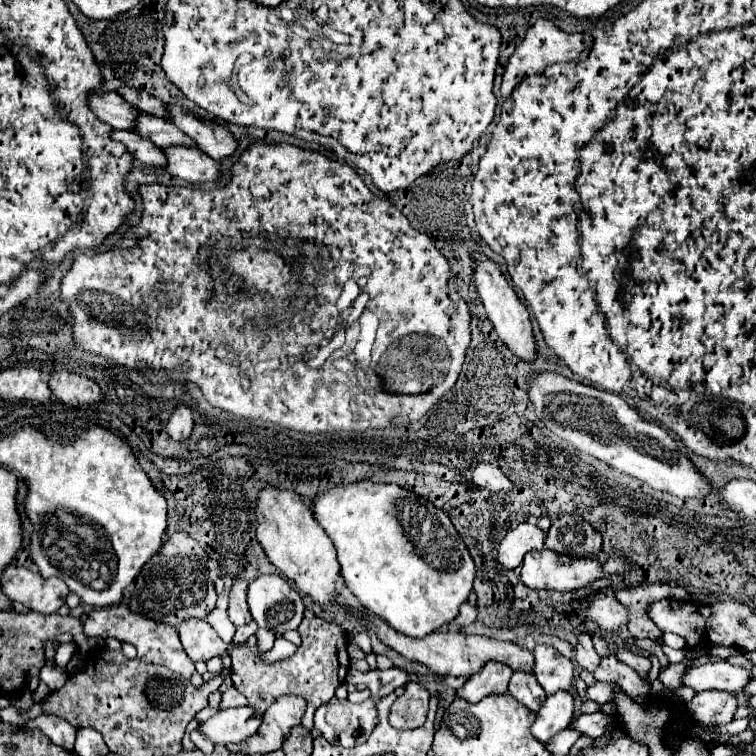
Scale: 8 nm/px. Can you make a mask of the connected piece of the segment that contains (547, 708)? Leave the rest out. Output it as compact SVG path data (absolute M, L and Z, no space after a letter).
M558 691L550 695L546 703L540 707L536 721L532 725L532 735L540 743L548 743L554 735L568 729L574 721L574 699L568 691Z

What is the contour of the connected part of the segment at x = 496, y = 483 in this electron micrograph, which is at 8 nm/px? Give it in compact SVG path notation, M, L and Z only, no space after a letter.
M478 463L474 469L472 469L472 479L478 487L484 487L484 489L490 489L492 493L496 491L512 491L512 483L510 479L504 477L504 473L500 471L500 467L496 465L488 465L488 463Z

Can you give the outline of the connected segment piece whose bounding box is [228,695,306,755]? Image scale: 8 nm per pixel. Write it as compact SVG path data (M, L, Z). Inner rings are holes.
M284 695L276 699L276 703L272 703L270 709L264 713L264 721L256 735L250 735L244 743L228 745L228 749L242 755L278 751L282 747L282 739L288 735L290 727L300 723L304 711L306 711L304 699L296 695Z

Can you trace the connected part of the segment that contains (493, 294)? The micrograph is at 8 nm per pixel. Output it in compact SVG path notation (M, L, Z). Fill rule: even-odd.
M474 251L472 259L474 259L474 285L478 289L478 295L482 299L482 305L486 309L490 323L494 325L496 333L512 349L514 355L522 357L524 361L532 361L536 357L536 341L532 335L532 325L530 325L530 315L528 315L526 305L518 299L518 295L506 281L506 277L500 271L500 265L496 261L492 261L482 251Z

